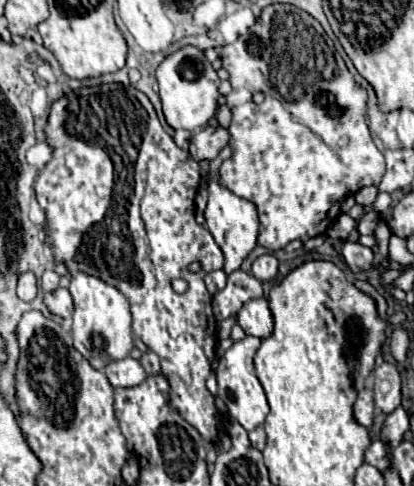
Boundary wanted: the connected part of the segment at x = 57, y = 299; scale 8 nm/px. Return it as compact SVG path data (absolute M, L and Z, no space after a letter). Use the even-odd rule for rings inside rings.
M57 288L53 292L45 294L45 304L51 314L61 316L61 318L71 318L73 314L73 300L67 288Z

